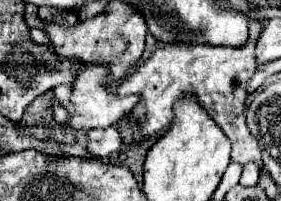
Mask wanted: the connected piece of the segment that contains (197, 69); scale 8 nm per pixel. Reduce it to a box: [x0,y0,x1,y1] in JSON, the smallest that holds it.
[117,19,263,169]

